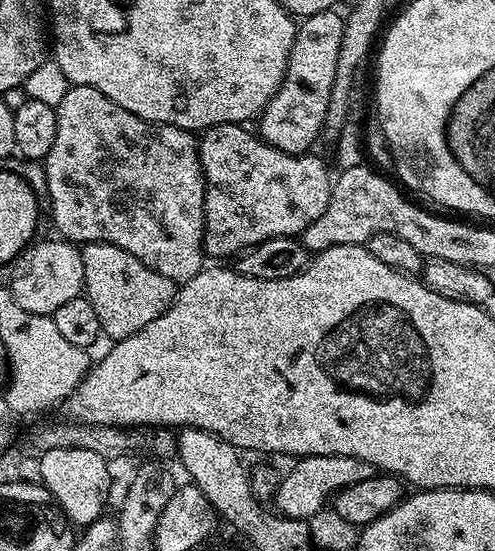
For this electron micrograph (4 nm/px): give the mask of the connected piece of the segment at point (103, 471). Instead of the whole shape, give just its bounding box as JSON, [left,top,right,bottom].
[39,449,110,526]

